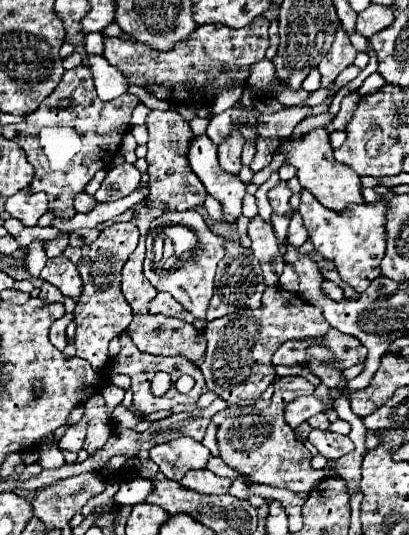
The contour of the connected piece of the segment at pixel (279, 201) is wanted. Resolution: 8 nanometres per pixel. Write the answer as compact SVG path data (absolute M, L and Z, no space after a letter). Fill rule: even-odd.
M280 181L276 187L272 187L270 191L268 191L268 199L270 199L270 205L272 205L272 209L274 209L274 213L280 213L280 215L292 215L294 211L290 209L290 205L288 205L288 199L292 197L292 191L288 189L288 185L286 185L286 181Z

